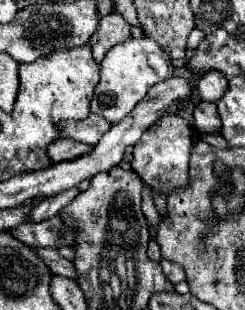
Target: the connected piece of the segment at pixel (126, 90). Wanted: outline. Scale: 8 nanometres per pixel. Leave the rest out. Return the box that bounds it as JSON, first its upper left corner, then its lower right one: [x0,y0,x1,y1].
[90,37,174,125]

